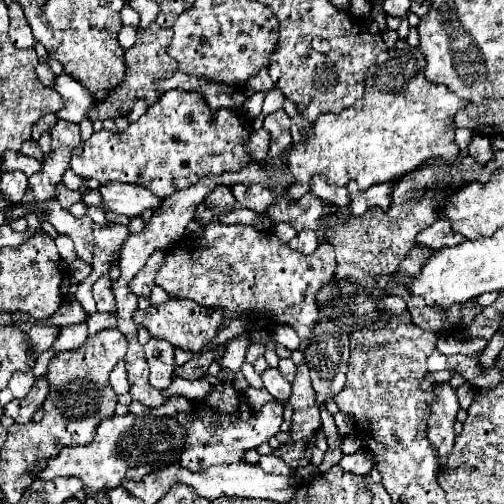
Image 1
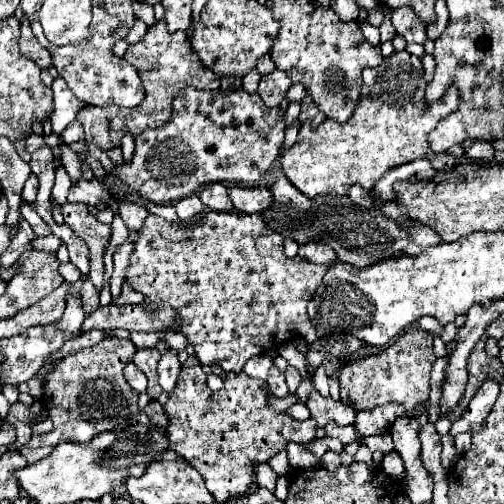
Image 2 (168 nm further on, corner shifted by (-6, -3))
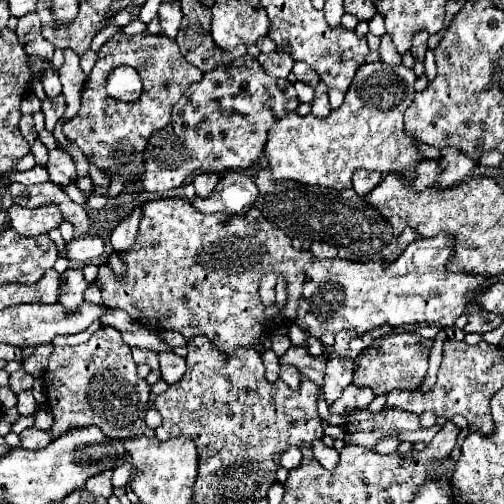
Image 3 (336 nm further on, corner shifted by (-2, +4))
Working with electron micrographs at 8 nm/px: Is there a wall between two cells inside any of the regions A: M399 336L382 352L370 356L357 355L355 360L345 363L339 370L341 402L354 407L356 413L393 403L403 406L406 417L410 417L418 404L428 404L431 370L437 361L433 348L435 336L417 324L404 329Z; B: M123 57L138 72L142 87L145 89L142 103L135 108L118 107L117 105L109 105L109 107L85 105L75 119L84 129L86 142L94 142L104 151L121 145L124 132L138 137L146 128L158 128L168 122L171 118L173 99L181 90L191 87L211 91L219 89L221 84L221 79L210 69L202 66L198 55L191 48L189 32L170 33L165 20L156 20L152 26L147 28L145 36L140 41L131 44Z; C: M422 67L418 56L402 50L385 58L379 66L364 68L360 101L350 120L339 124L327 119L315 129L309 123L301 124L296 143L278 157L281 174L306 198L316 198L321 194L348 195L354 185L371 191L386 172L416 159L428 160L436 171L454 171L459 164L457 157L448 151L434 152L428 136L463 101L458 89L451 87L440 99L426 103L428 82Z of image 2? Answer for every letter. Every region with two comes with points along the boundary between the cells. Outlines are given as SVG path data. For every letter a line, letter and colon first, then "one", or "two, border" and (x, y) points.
A: one
B: one
C: one

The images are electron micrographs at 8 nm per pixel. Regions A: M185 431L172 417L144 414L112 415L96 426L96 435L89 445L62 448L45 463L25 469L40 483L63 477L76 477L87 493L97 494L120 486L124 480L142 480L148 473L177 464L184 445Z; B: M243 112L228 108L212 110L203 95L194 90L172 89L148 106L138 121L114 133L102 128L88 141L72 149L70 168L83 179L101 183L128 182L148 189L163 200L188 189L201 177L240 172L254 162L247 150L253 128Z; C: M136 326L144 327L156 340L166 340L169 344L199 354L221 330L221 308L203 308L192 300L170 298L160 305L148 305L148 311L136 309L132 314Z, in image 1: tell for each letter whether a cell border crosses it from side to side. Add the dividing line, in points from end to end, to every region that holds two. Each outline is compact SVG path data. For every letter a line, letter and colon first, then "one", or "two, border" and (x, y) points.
A: one
B: one
C: one

